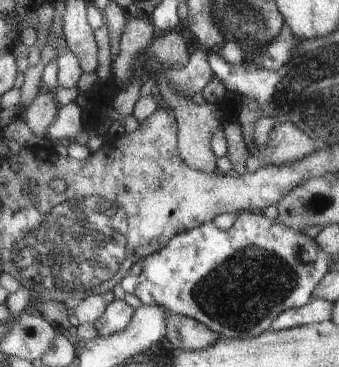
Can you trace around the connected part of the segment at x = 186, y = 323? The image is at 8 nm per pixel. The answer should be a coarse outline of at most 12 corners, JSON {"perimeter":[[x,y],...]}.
{"perimeter":[[179,314],[168,317],[166,342],[198,351],[220,337],[206,325]]}

